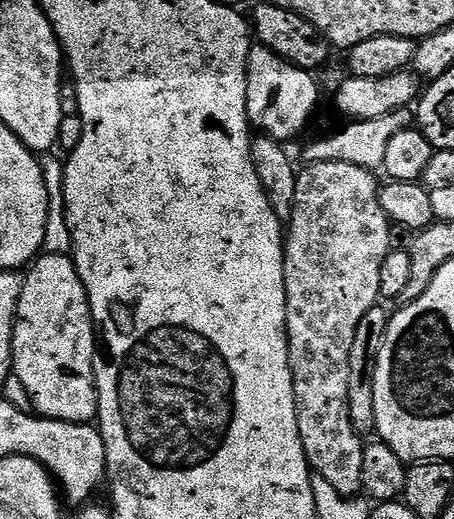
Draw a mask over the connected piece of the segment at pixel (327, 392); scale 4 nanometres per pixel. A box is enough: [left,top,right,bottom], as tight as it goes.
[285,162,395,498]

